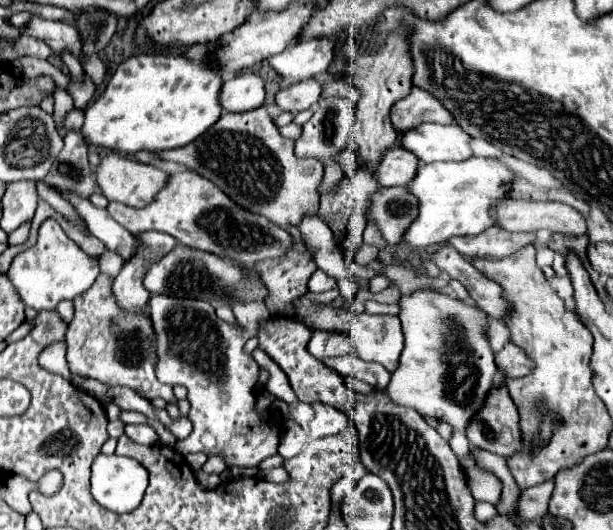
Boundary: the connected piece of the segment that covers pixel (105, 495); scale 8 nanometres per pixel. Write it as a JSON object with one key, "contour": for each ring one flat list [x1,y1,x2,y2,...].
{"contour":[[100,454,92,464,92,496,98,504,102,504,104,508,112,512,124,514,124,512,136,510,138,504,142,502,146,488,148,488,148,472,134,458,122,458,116,454,112,456]]}

